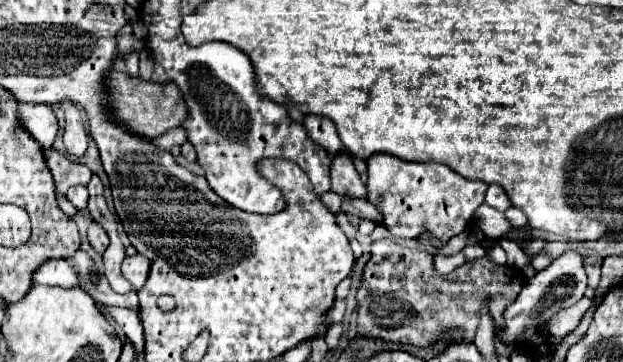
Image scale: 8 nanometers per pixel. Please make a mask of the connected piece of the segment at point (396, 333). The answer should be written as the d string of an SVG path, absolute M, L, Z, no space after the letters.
M375 240L371 244L371 258L365 264L361 286L357 290L357 334L369 338L383 338L387 342L427 346L437 336L451 328L465 330L465 342L471 342L479 324L481 302L489 296L489 312L495 326L507 304L519 294L525 284L525 274L517 268L497 266L489 258L465 262L453 274L443 276L433 266L433 256L417 248L401 246L393 240Z

